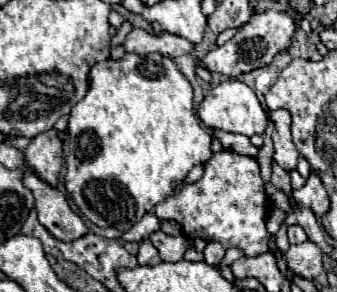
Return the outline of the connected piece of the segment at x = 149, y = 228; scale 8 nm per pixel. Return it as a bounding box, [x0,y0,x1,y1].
[122,213,159,241]

